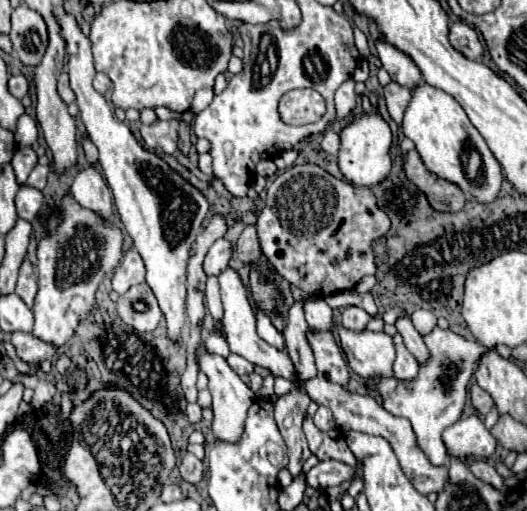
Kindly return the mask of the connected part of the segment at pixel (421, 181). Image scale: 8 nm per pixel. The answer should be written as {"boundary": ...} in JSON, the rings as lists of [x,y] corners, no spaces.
{"boundary":[[[410,150],[406,154],[404,172],[406,172],[408,180],[412,180],[428,196],[428,202],[438,212],[458,212],[460,208],[464,208],[466,194],[456,184],[432,174],[424,166],[424,162],[416,150]]]}

